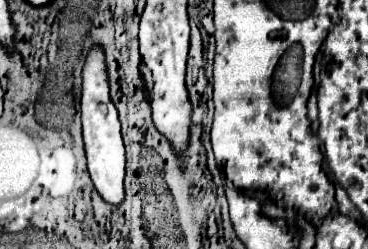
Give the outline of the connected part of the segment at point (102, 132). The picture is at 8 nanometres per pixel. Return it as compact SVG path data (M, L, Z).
M95 46L87 54L87 62L83 68L83 94L81 94L81 116L83 116L83 140L87 152L87 166L91 180L101 194L101 198L113 206L119 206L125 198L123 178L125 178L125 148L121 138L121 124L117 118L117 110L109 98L109 84L105 72L105 54L99 46Z

